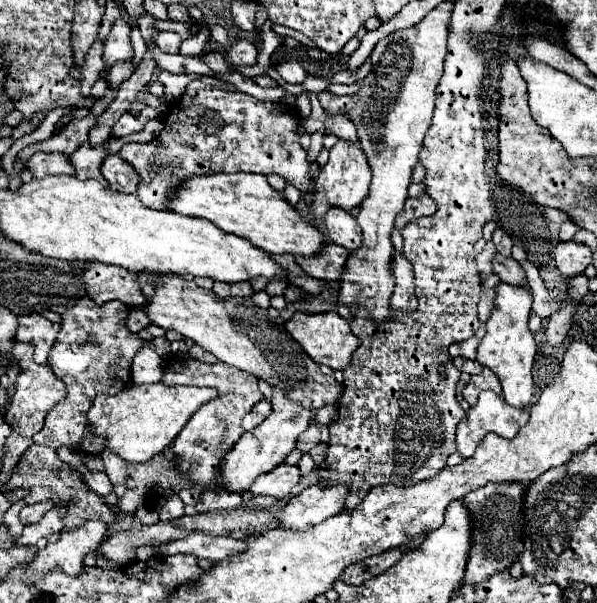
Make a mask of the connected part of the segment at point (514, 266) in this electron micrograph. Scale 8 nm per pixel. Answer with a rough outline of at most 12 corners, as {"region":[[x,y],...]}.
{"region":[[496,253],[492,265],[502,283],[530,291],[518,261]]}

